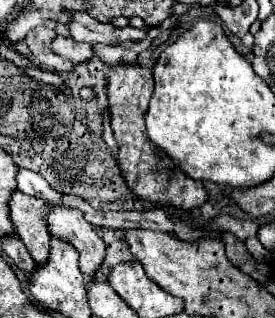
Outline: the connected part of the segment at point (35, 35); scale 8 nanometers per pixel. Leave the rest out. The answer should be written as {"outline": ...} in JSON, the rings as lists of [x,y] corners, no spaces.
{"outline":[[[40,26],[40,28],[36,28],[36,30],[30,30],[24,40],[26,40],[30,52],[32,52],[32,54],[38,58],[38,62],[44,64],[46,68],[52,68],[52,70],[58,70],[58,72],[72,70],[74,64],[72,64],[70,60],[60,58],[60,56],[56,56],[56,54],[50,52],[50,42],[52,42],[54,36],[56,36],[54,30]]]}

